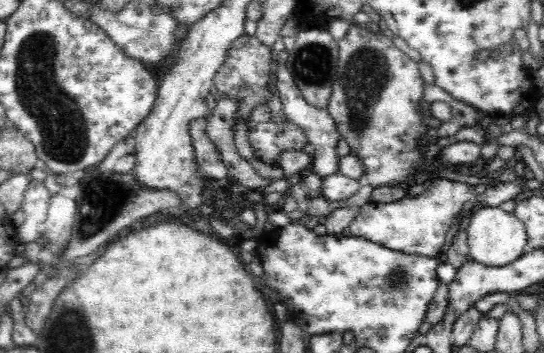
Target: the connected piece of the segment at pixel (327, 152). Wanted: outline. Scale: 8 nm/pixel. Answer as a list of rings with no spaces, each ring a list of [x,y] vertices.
[[[275,64],[273,71],[273,78],[276,79],[276,90],[282,103],[285,118],[296,123],[296,125],[304,129],[308,143],[314,146],[314,154],[312,155],[312,172],[315,172],[324,180],[327,176],[336,174],[336,162],[338,162],[338,155],[336,155],[336,145],[340,138],[340,133],[336,129],[336,123],[330,116],[327,109],[318,109],[306,102],[302,93],[298,90],[293,77],[284,64]]]

